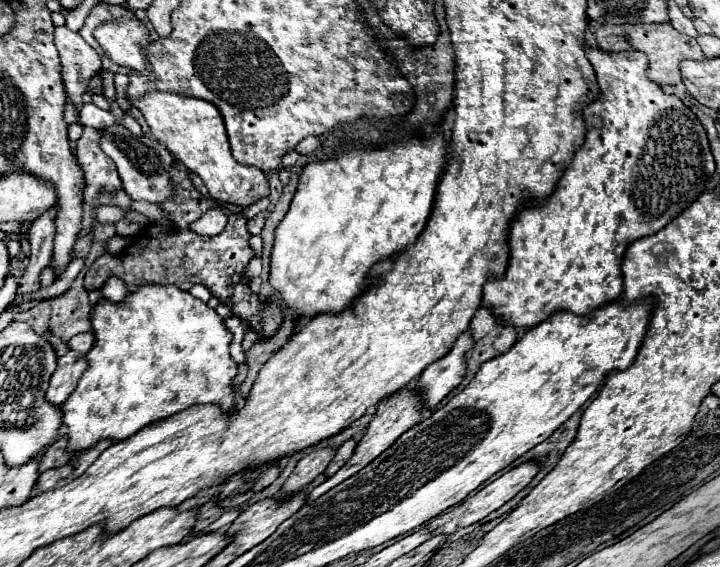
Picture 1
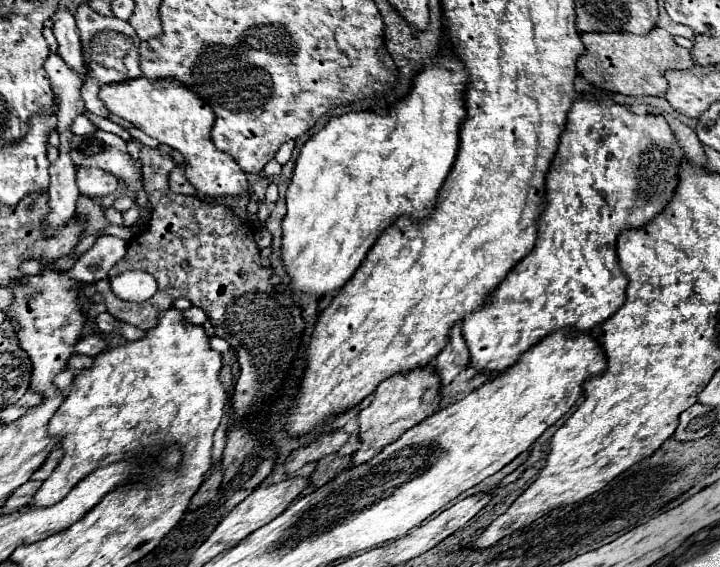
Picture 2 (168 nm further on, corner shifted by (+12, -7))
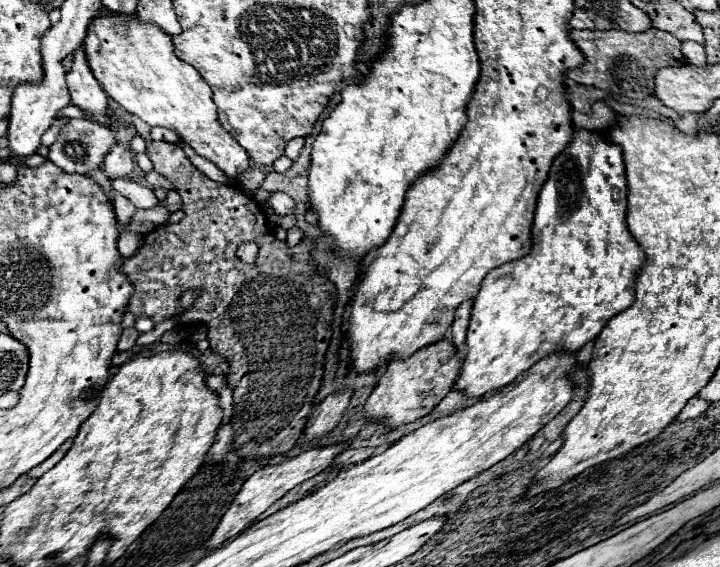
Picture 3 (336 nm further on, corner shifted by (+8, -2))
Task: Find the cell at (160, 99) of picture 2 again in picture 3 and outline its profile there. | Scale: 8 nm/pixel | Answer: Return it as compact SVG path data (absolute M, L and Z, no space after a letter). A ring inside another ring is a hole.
M126 14L98 18L92 20L88 26L84 48L96 80L116 104L142 118L148 126L162 126L174 130L182 142L186 142L198 156L216 164L228 178L238 178L242 172L250 168L250 160L244 148L232 136L228 136L228 132L224 132L224 128L218 122L218 108L212 100L210 86L206 86L204 78L190 64L186 64L174 54L174 44L170 36L164 34L158 26L140 24L136 18L130 18Z

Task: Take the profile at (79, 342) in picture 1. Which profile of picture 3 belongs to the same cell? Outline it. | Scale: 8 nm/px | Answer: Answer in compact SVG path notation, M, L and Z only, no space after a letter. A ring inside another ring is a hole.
M126 328L126 330L122 330L120 340L118 340L118 350L130 350L130 348L136 344L138 336L140 336L140 334L138 334L136 328Z

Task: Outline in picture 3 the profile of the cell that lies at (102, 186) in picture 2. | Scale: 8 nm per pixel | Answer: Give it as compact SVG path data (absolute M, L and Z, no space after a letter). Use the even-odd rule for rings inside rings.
M122 144L116 146L116 150L110 150L110 154L102 162L102 172L112 180L130 176L132 170L134 170L134 156Z

